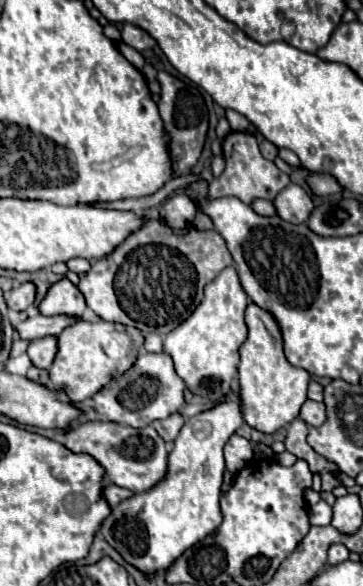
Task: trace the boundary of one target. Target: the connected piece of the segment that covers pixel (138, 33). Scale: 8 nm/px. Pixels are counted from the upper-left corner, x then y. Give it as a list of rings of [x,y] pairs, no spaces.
[[[123,25],[121,39],[123,39],[123,43],[127,43],[129,47],[133,47],[137,51],[145,51],[155,45],[155,41],[149,37],[149,33],[145,33],[143,29],[139,29],[135,25]]]

